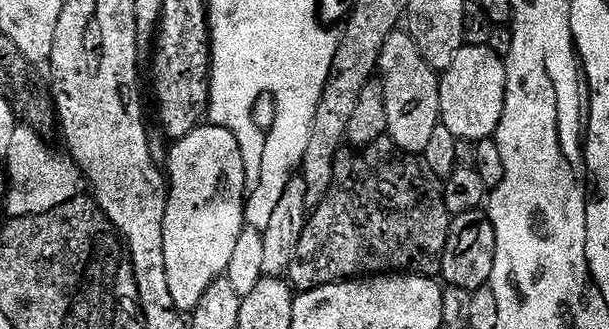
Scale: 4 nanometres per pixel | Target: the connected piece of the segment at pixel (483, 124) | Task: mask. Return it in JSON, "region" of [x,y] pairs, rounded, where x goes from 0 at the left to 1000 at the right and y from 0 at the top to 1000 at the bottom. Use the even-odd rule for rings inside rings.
{"region":[[[764,137],[750,161],[750,173],[744,173],[744,198],[737,198],[737,210],[724,222],[721,368],[726,386],[737,392],[737,404],[744,404],[747,422],[778,441],[811,413],[829,343],[833,207],[829,179],[810,161],[806,143]]]}

